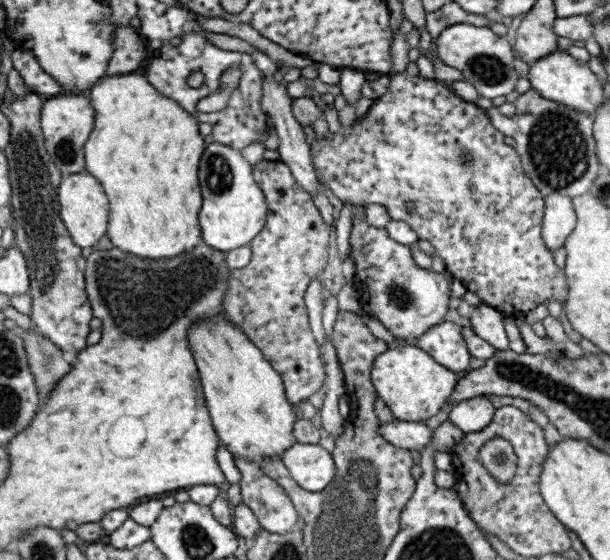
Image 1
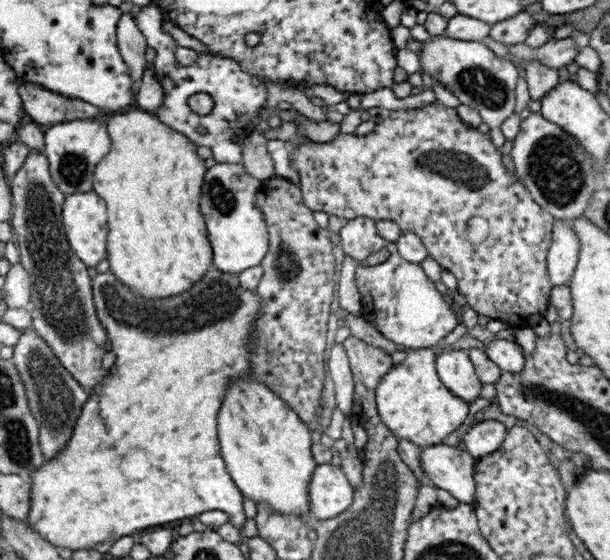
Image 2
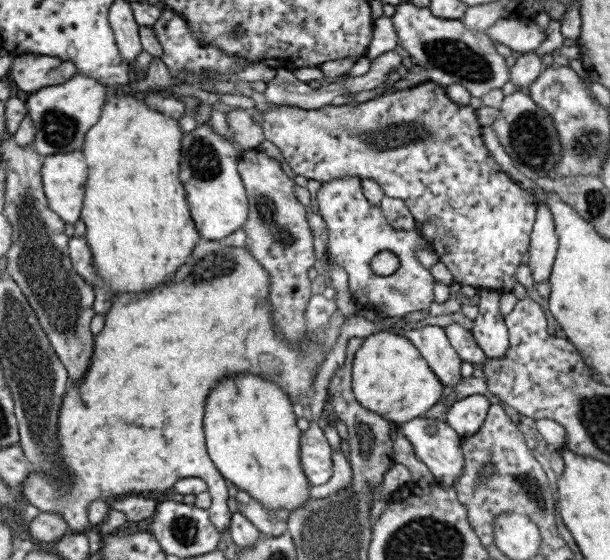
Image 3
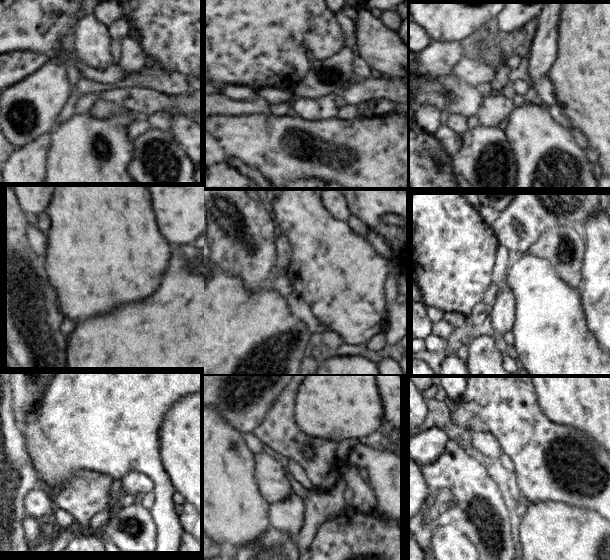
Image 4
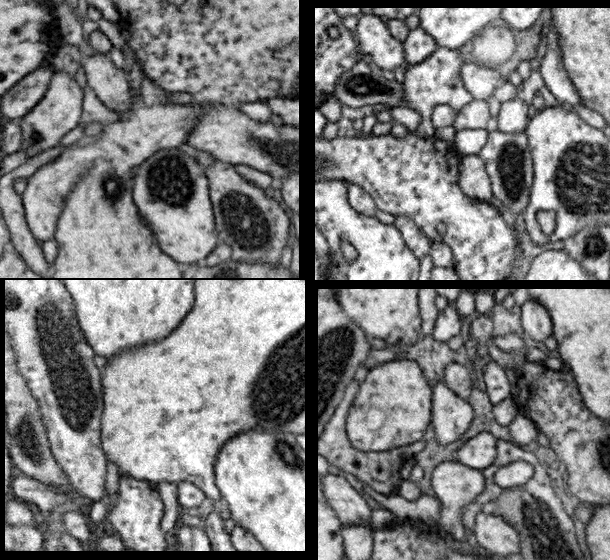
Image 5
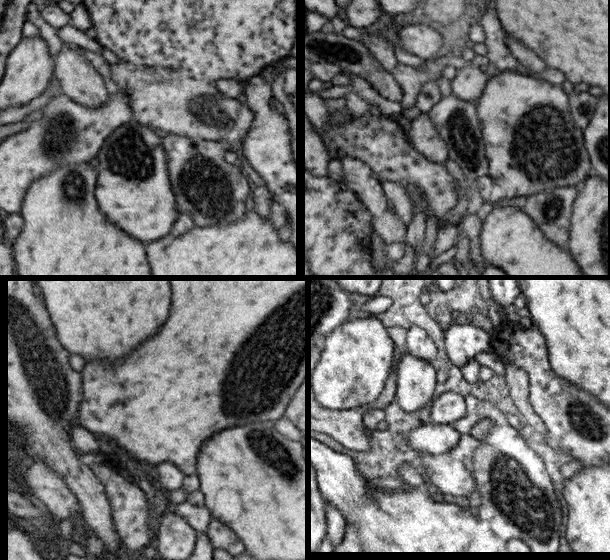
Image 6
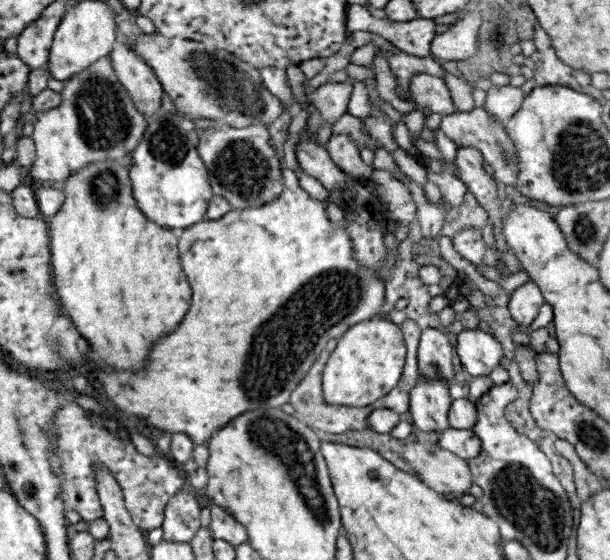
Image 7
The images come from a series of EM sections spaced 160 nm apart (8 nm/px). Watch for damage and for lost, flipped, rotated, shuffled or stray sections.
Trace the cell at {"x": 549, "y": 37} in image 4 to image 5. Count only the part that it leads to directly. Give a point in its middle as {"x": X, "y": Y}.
{"x": 555, "y": 78}

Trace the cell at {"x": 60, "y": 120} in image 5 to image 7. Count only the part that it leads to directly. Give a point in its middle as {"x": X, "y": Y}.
{"x": 86, "y": 32}

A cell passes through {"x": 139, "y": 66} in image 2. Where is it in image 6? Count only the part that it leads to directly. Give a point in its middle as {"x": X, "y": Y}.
{"x": 78, "y": 80}

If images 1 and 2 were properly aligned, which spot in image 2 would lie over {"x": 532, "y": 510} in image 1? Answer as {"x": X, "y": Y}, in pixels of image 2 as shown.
{"x": 549, "y": 532}

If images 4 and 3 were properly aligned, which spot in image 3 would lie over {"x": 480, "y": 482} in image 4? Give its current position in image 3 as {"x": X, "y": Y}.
{"x": 521, "y": 449}

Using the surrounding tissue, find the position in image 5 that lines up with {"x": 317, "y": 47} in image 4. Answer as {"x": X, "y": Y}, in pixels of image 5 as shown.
{"x": 337, "y": 65}

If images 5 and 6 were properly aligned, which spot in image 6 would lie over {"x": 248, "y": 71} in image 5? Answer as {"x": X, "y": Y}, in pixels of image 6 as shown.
{"x": 214, "y": 47}

